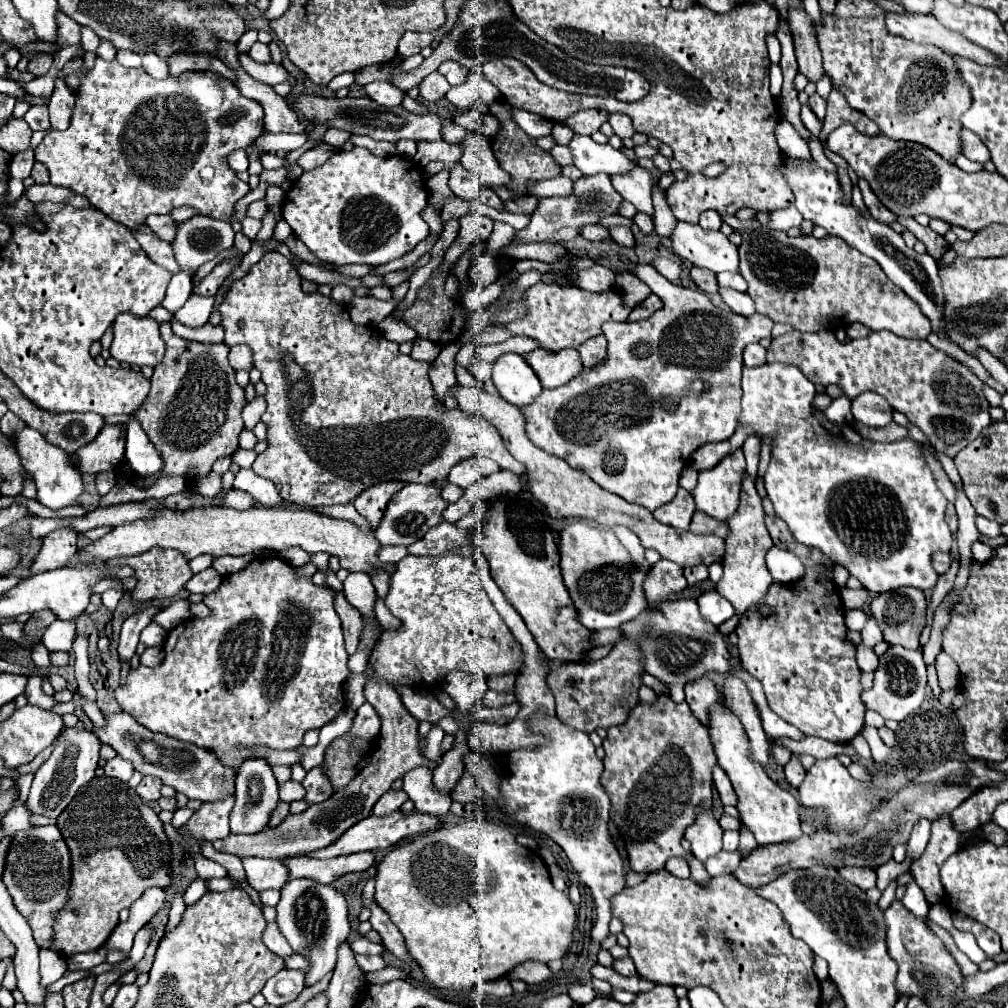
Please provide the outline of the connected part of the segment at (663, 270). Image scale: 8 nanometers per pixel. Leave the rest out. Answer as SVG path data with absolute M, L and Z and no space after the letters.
M656 258L654 264L652 264L662 276L666 276L670 282L676 282L678 284L678 276L680 276L680 268L676 262L668 260L668 258Z

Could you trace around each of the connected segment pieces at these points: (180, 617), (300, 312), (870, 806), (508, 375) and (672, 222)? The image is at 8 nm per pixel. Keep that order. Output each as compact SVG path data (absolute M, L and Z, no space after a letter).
M176 600L176 602L172 602L168 608L160 610L160 614L156 614L156 616L152 618L152 622L164 626L166 630L172 630L172 628L176 628L180 622L184 622L184 620L188 620L188 618L190 618L188 602L186 602L186 600Z
M266 252L264 258L252 266L252 272L234 282L224 298L224 304L220 306L220 314L222 314L222 326L226 330L224 344L234 346L234 344L246 344L252 348L254 352L254 368L258 368L262 372L262 382L266 384L266 412L262 414L262 422L268 426L268 450L258 454L256 462L252 464L252 470L274 482L276 490L280 492L282 500L298 504L298 506L326 506L326 504L346 504L350 500L354 500L360 492L364 492L368 486L374 486L378 482L390 482L390 480L400 480L400 482L422 482L422 484L432 484L432 482L440 482L448 476L450 468L470 456L486 456L492 458L502 470L510 470L518 476L524 476L524 466L520 462L516 462L516 458L512 458L512 454L508 454L500 434L496 432L496 428L492 424L488 424L484 418L480 416L468 416L464 410L456 408L456 410L448 410L444 404L436 402L434 398L434 390L428 378L428 370L430 364L428 362L416 362L410 356L404 356L398 352L398 344L386 340L384 336L376 334L374 328L370 326L360 326L354 324L348 316L346 306L336 304L332 306L330 298L324 298L322 294L306 294L300 288L300 274L296 272L296 268L290 264L290 260L278 252Z
M826 758L826 760L818 760L808 772L804 782L798 788L800 792L800 802L804 806L820 806L824 810L828 810L830 818L828 818L828 828L838 830L838 828L854 828L860 830L860 826L864 826L864 818L866 814L870 814L876 806L880 806L880 798L872 794L872 790L868 788L866 782L854 780L846 766L842 766L838 762L838 758Z
M502 354L494 366L492 366L492 382L498 388L500 396L514 404L514 406L526 406L540 394L540 380L534 374L534 370L526 364L524 356L520 354Z
M654 180L652 184L652 200L654 200L654 228L660 236L670 236L674 226L676 226L676 216L672 214L668 202L666 202L666 190L660 188L658 180Z

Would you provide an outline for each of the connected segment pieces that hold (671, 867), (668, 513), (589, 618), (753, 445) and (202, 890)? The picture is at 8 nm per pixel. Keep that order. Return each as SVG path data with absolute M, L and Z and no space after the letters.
M670 858L670 862L666 864L668 872L678 876L678 878L690 878L690 870L688 870L688 862L684 862L684 858Z
M678 488L676 498L672 502L656 508L652 514L662 524L668 524L668 526L674 526L680 530L688 530L688 524L692 520L694 510L696 510L696 506L694 506L692 494L684 488Z
M576 520L562 530L560 536L560 568L570 598L576 604L578 620L588 630L616 628L646 608L644 580L646 574L632 564L630 554L610 528L596 522Z
M748 436L748 440L744 442L742 446L742 452L746 456L746 462L748 462L748 468L746 468L746 474L756 480L756 472L758 472L758 460L760 460L760 440L756 436Z
M198 878L196 882L192 882L192 884L186 888L186 892L184 892L184 902L186 902L186 906L198 902L198 898L200 898L202 894L206 894L206 892L208 892L208 888L206 888L206 882L204 882L202 878Z

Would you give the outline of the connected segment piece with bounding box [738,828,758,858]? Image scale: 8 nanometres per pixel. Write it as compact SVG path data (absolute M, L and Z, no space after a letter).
M742 828L740 832L740 844L738 844L738 850L742 850L742 858L746 858L754 848L756 848L755 838L752 838L752 832L748 828Z

